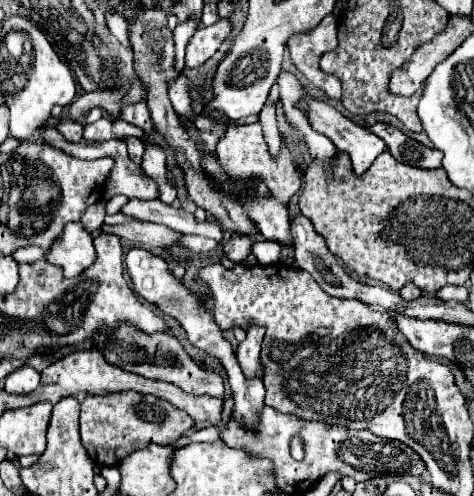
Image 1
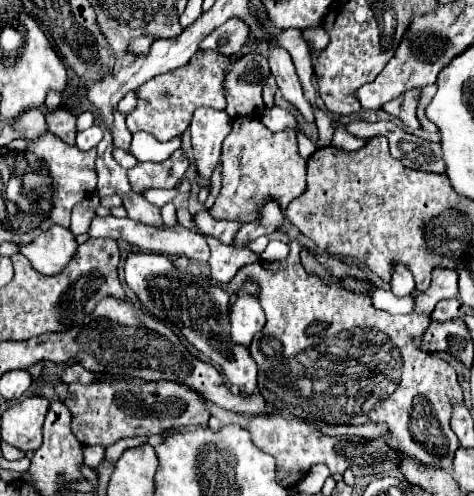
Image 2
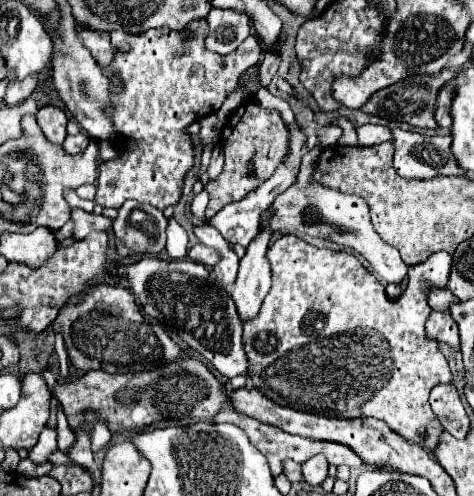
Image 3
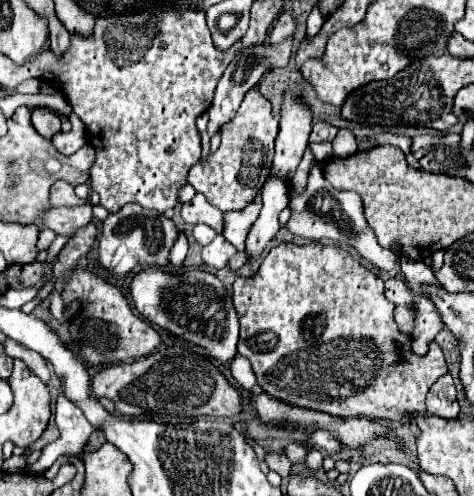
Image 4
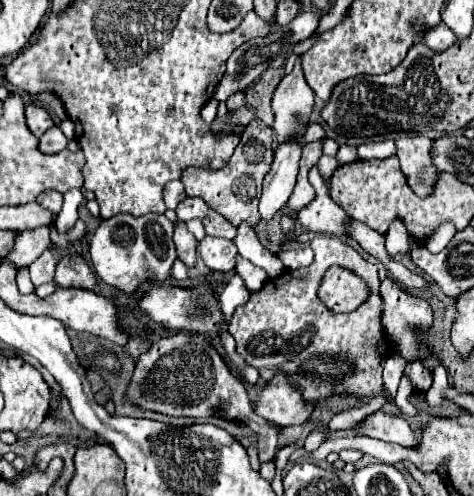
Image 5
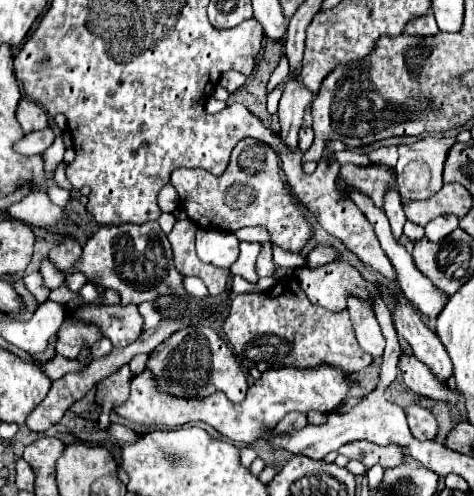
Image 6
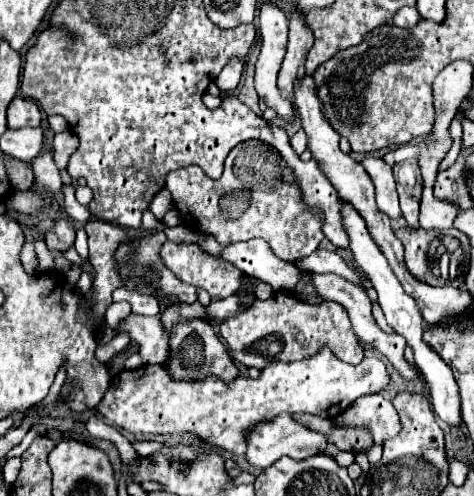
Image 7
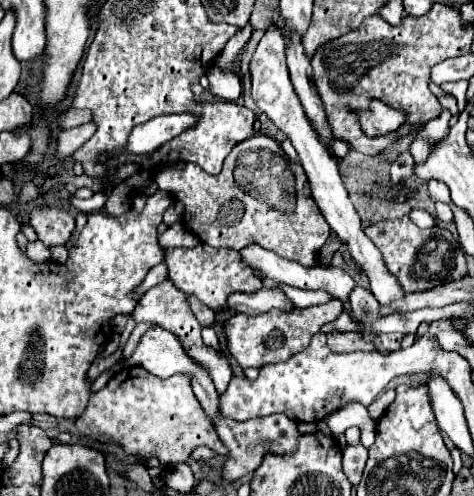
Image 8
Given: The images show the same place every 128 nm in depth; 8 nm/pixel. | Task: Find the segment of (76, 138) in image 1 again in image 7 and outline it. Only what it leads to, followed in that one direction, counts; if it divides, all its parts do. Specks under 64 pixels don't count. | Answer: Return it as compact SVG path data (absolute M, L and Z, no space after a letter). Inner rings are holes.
M16 96L8 106L8 128L24 128L24 126L40 126L42 114L40 108L22 96Z

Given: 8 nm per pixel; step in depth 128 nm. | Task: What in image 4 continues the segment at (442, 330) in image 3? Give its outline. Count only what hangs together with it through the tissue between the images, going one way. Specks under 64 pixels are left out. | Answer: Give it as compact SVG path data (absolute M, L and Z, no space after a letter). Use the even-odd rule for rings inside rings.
M400 278L386 280L386 298L396 304L396 322L400 330L412 332L412 350L416 354L426 354L428 344L444 328L432 300L413 294Z

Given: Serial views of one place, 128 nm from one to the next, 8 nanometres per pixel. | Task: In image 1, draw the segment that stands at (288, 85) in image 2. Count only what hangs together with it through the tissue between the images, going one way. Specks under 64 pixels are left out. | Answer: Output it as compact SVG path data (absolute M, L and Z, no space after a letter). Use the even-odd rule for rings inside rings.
M308 94L306 100L304 100L304 104L302 104L302 108L308 110L308 116L310 116L310 122L312 122L312 128L314 128L314 130L318 130L320 134L328 136L340 152L348 152L348 154L350 154L352 166L354 166L354 172L356 172L356 174L364 174L364 172L372 166L372 162L376 160L376 156L380 156L380 152L386 150L386 144L384 144L376 134L368 132L364 126L352 122L350 118L342 116L336 108L328 106L326 102L314 100L314 98Z

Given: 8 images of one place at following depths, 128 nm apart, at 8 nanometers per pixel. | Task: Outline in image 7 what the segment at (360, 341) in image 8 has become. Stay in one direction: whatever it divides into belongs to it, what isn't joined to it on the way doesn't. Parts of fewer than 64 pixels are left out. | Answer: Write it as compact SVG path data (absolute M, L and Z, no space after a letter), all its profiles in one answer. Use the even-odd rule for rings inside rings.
M278 290L268 300L252 298L240 314L220 324L220 336L226 340L232 356L240 364L258 370L272 362L306 360L324 346L328 346L336 358L350 364L360 364L364 358L364 348L352 332L344 306L336 302L308 304L290 290Z

